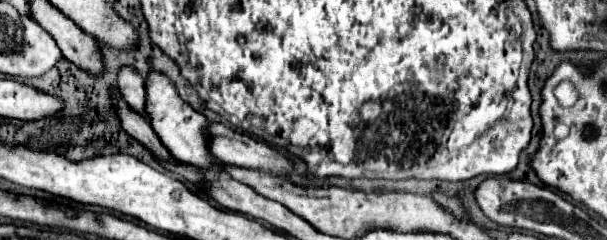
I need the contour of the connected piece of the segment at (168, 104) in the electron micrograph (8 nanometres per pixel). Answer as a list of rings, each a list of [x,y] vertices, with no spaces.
[[[152,71],[146,81],[146,115],[148,115],[148,123],[154,129],[154,133],[158,135],[160,143],[170,151],[170,155],[174,155],[180,161],[186,163],[194,163],[200,167],[210,167],[214,171],[220,171],[214,165],[214,157],[208,151],[208,137],[206,137],[206,117],[200,115],[198,111],[194,111],[186,101],[182,101],[176,93],[174,83],[158,73]]]

